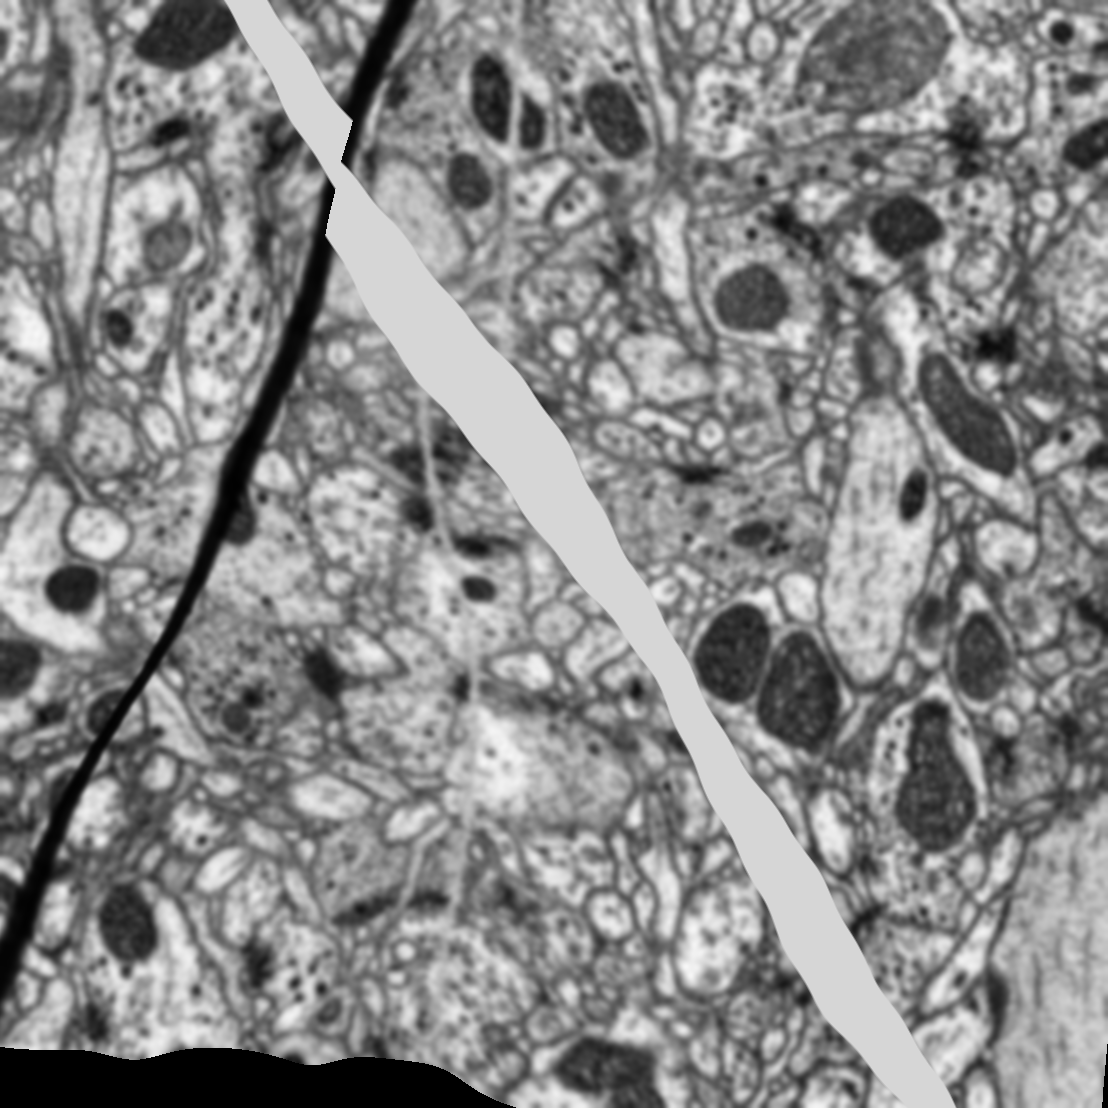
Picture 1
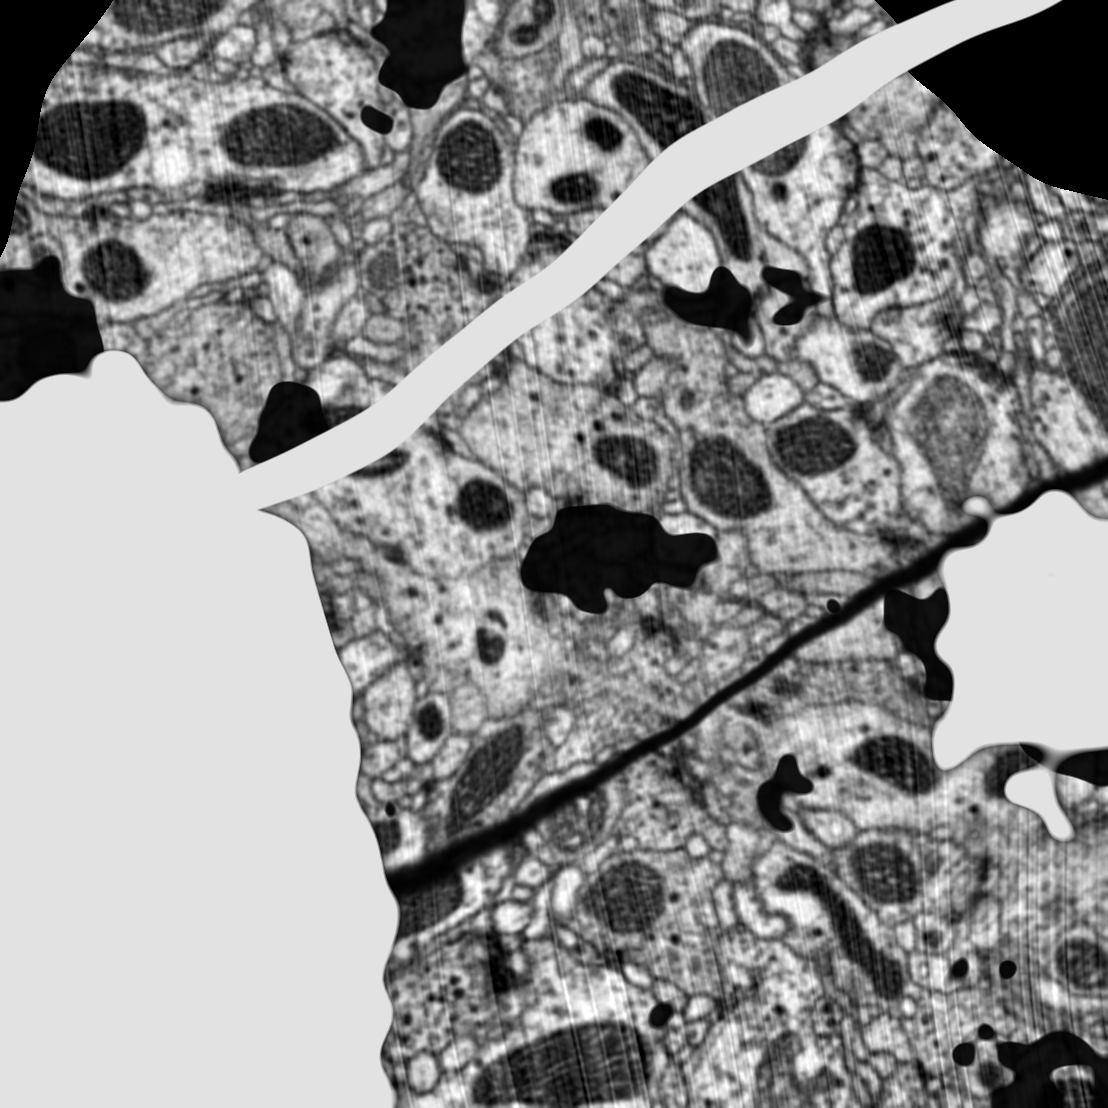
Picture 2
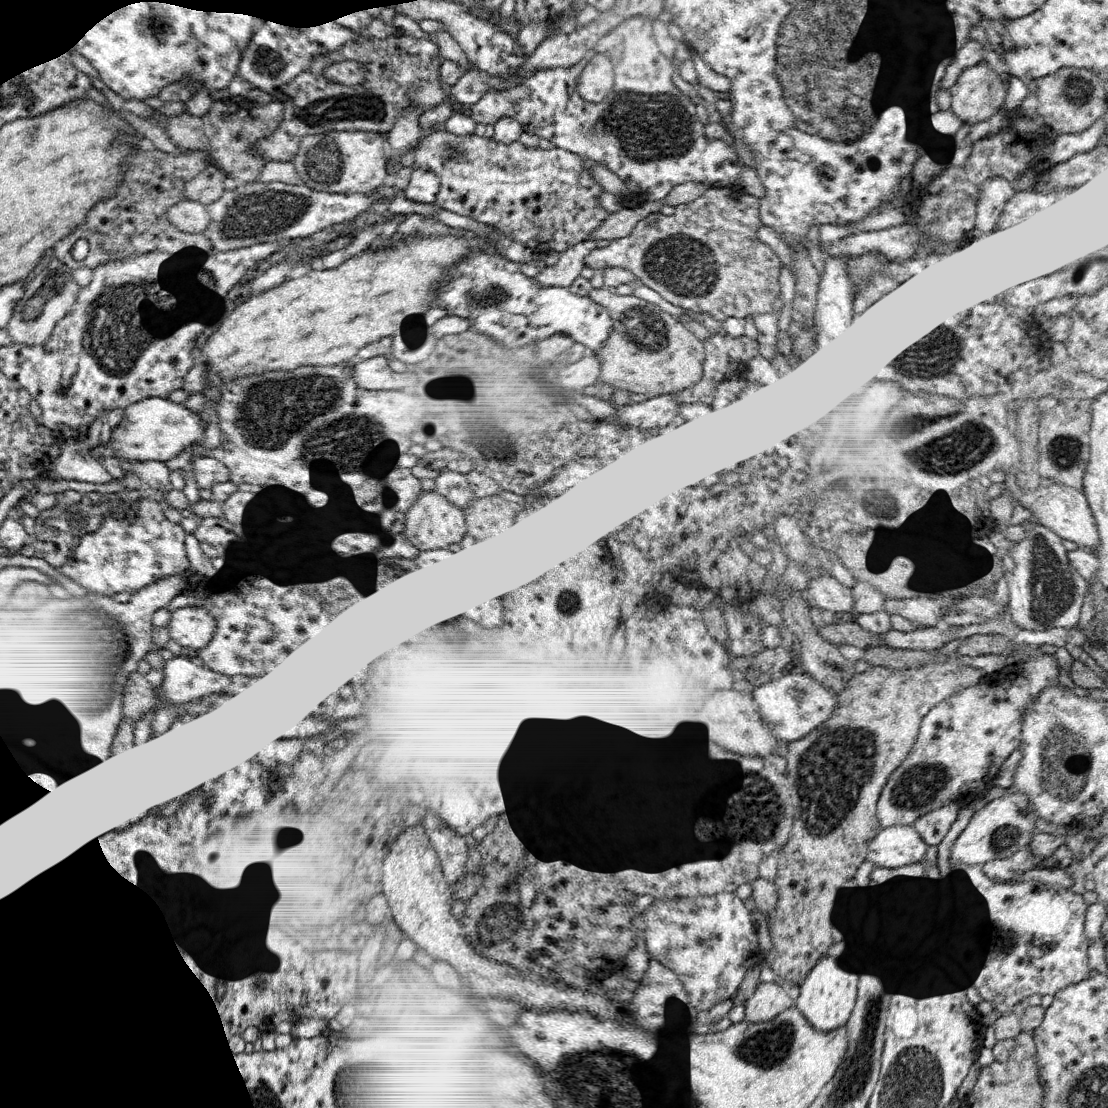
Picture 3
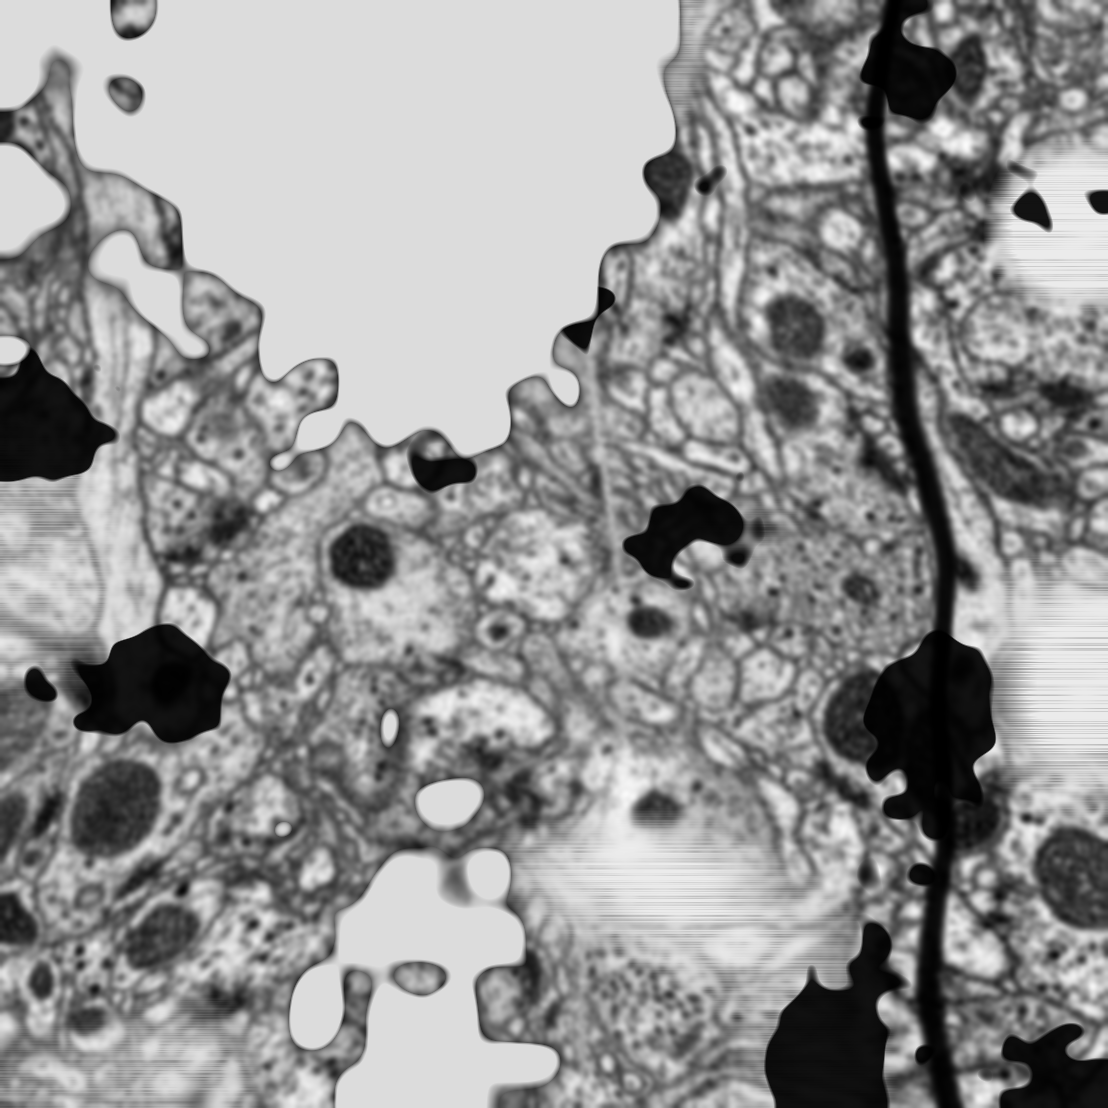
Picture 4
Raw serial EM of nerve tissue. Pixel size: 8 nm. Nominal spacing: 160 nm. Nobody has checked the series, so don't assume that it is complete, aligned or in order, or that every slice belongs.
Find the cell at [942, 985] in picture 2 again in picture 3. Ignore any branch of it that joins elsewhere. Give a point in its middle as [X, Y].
[994, 193]

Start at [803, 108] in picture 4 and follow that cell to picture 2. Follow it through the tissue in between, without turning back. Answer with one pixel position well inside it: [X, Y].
[884, 1033]

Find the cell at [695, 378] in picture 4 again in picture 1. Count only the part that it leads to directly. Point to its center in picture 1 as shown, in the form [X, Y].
[666, 373]

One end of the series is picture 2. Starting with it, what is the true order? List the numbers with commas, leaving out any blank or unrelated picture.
2, 3, 1, 4

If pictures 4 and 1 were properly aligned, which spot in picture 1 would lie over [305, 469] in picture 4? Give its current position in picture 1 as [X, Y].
[225, 427]

